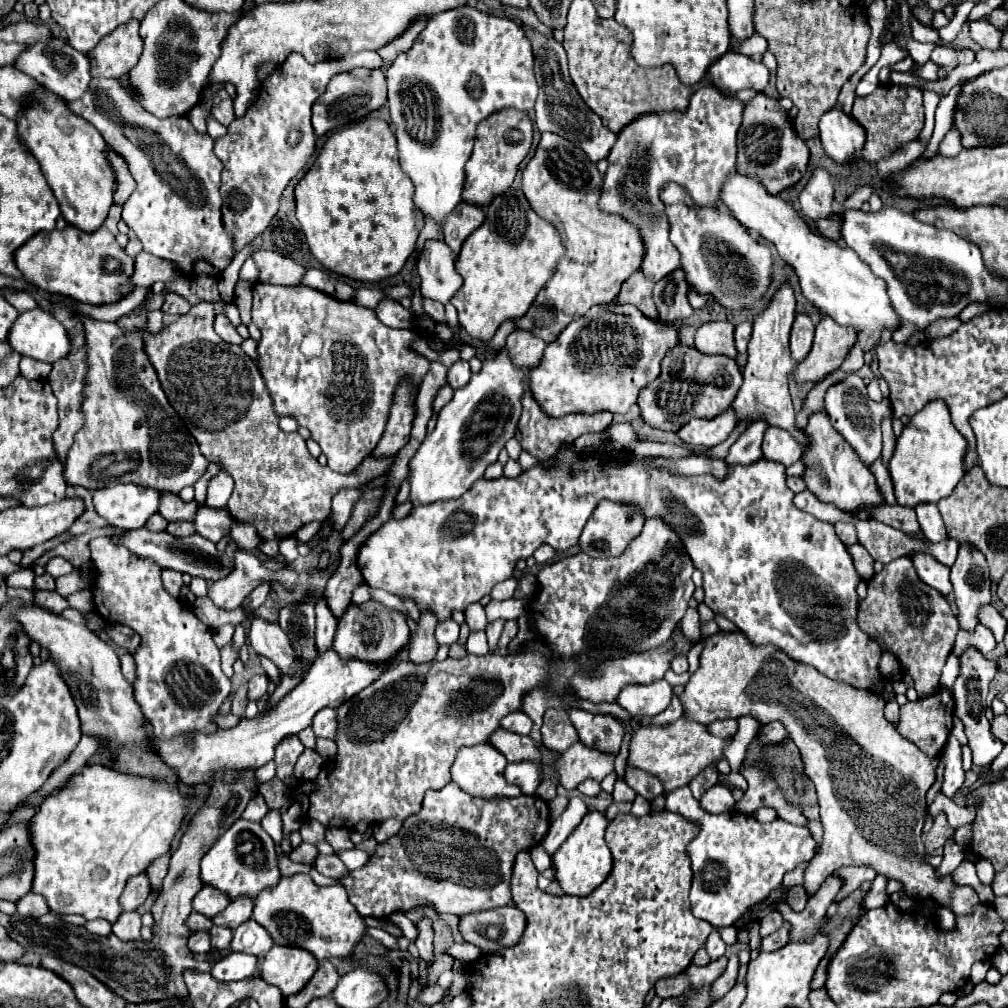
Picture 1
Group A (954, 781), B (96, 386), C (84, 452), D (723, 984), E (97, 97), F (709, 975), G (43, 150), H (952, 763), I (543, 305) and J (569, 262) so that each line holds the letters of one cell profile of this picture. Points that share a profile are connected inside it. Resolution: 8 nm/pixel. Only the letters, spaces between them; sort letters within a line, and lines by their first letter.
A H
B C
D
E
F
G
I J

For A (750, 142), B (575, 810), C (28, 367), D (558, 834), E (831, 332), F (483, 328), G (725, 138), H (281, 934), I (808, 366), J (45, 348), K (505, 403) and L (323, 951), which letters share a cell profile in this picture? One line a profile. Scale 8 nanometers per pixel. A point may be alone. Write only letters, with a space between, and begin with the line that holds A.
A
B D
C
E I
F
G
H L
J
K

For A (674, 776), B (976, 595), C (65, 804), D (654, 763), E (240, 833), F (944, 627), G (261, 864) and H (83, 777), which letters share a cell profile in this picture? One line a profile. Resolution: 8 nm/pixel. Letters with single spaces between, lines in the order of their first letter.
A D
B
C H
E G
F

